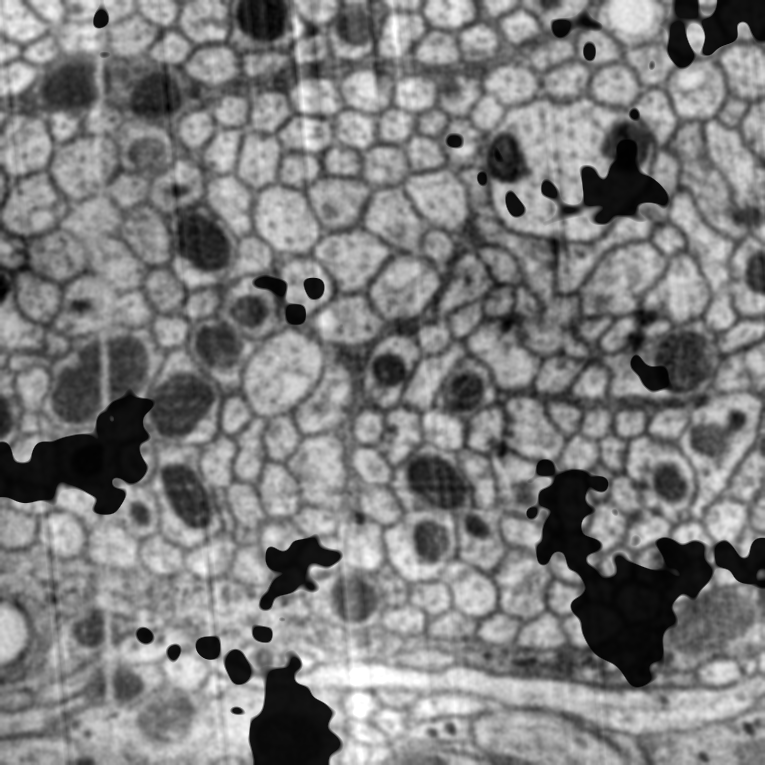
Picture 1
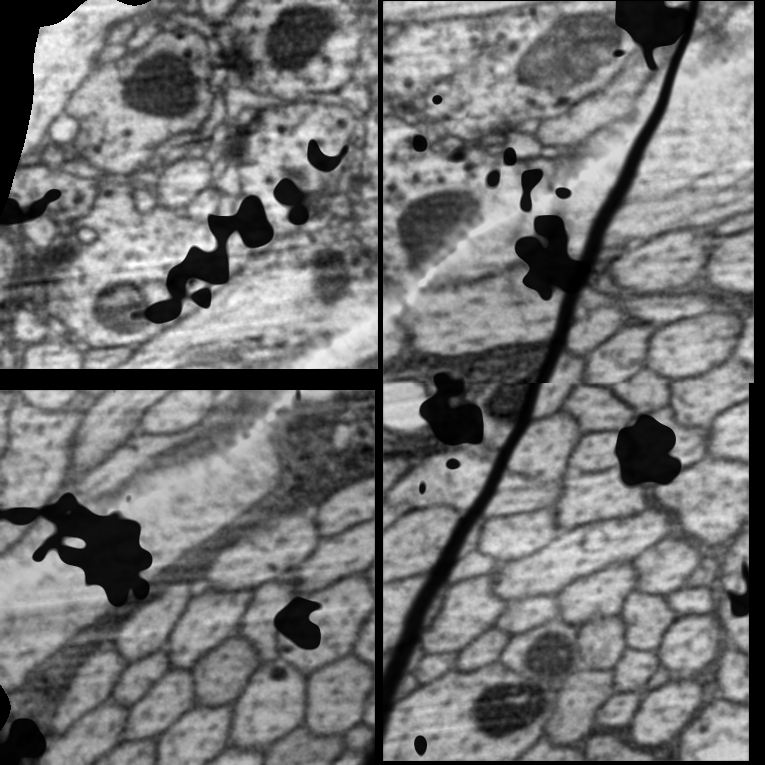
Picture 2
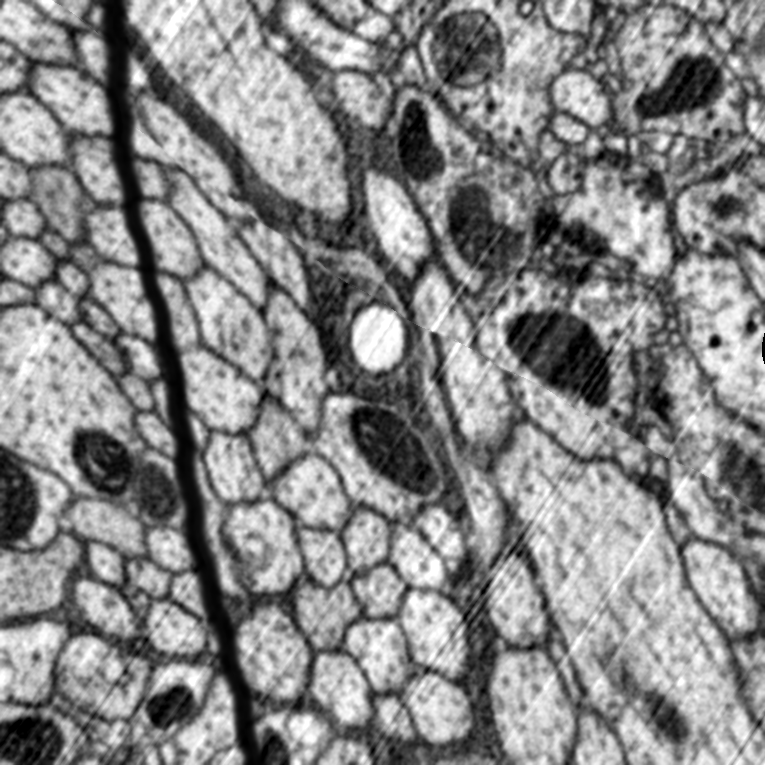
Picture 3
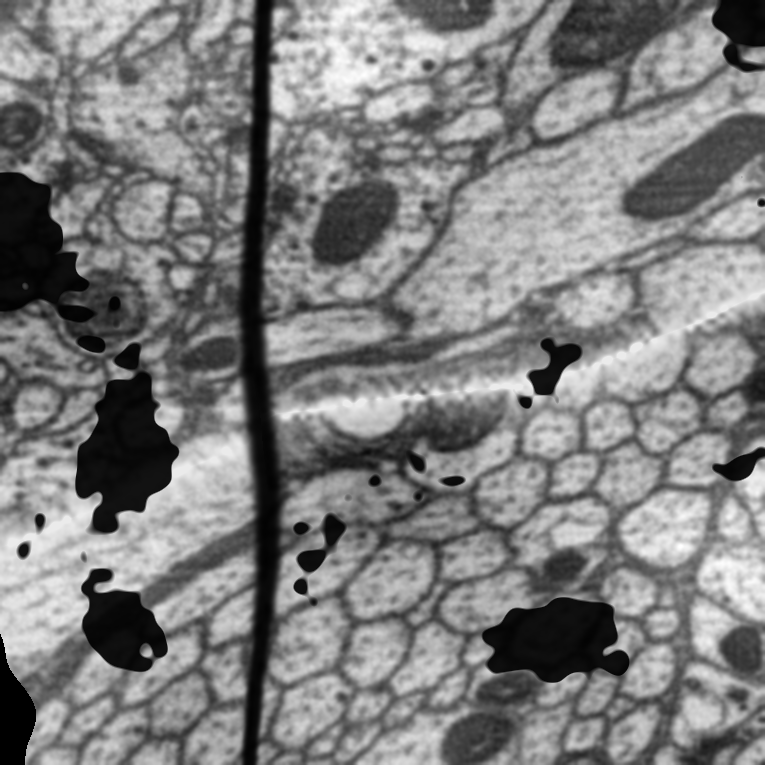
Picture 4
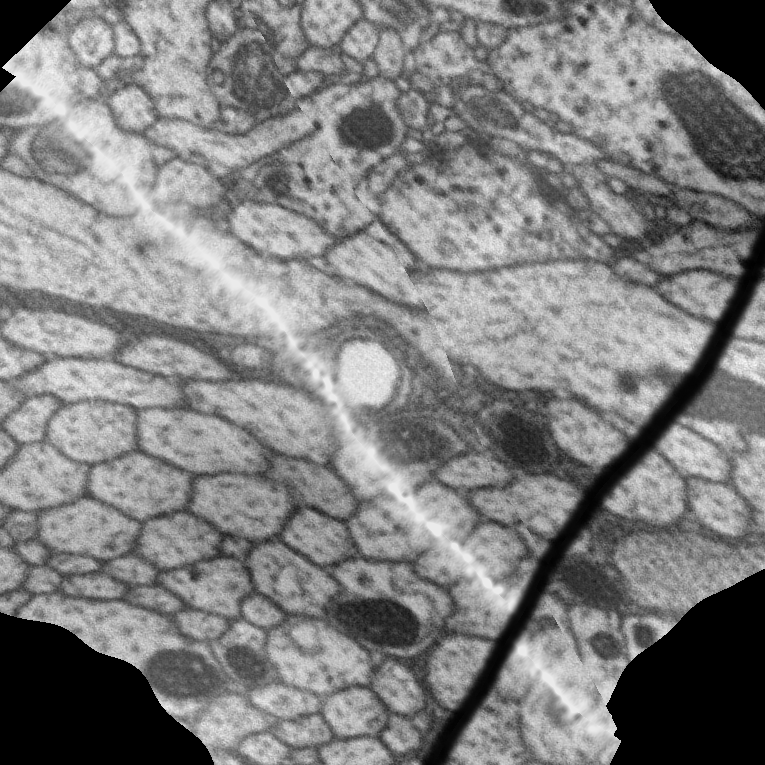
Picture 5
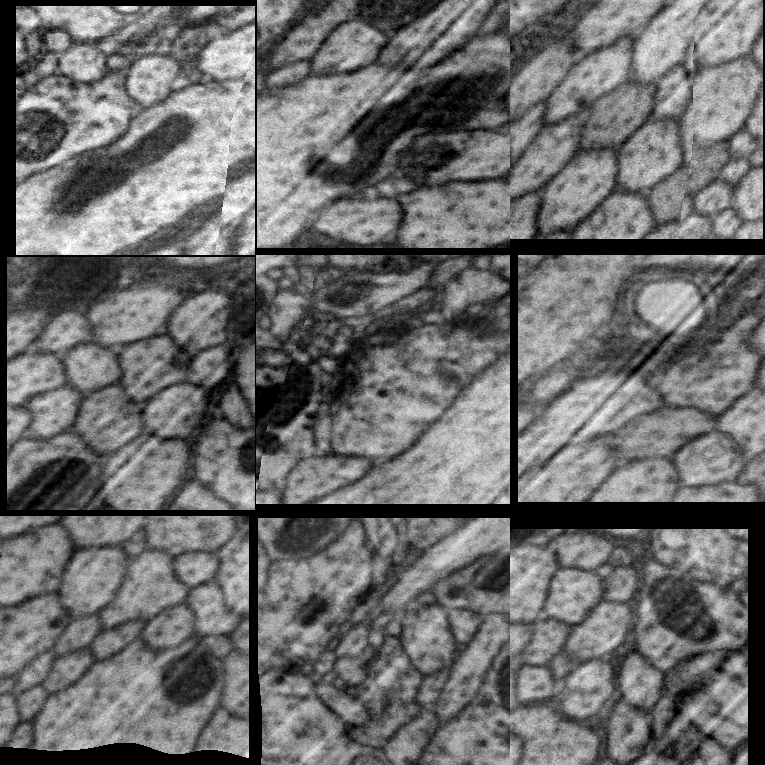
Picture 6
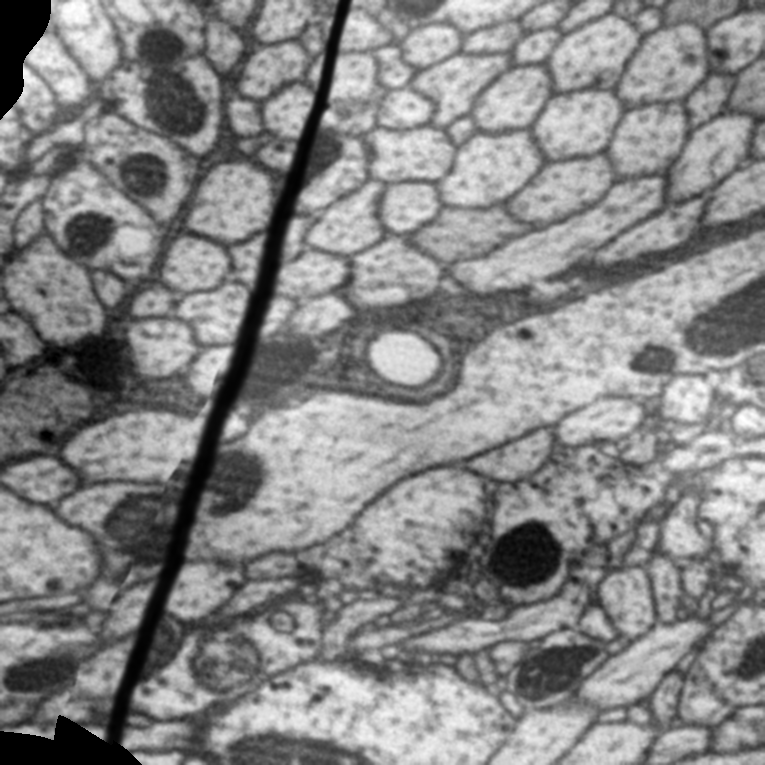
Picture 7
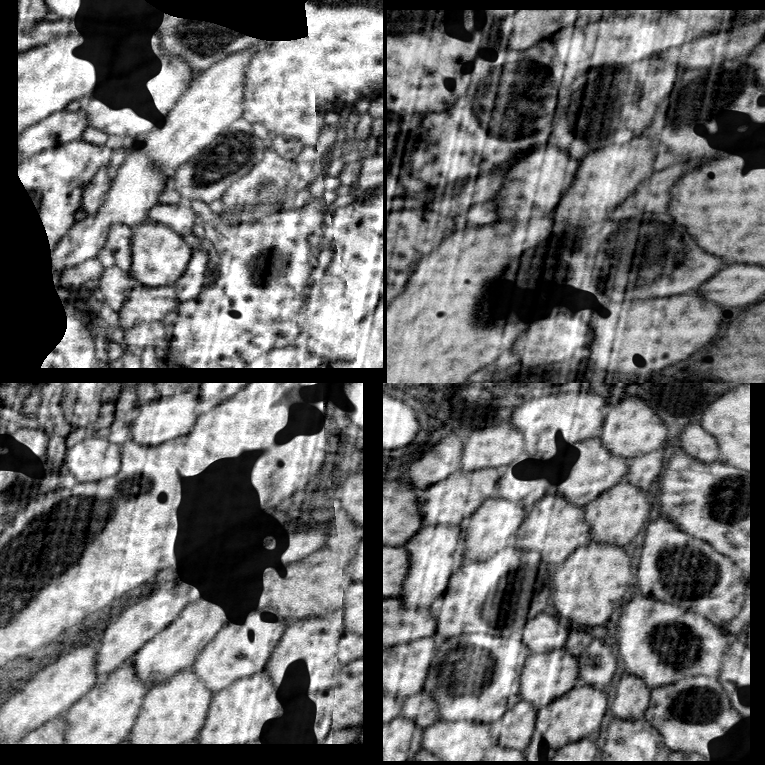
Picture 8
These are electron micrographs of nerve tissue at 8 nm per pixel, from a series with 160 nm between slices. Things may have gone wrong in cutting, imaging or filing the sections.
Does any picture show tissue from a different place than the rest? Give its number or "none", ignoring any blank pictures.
1

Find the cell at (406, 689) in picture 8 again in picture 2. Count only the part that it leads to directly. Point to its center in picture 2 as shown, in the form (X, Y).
(528, 613)

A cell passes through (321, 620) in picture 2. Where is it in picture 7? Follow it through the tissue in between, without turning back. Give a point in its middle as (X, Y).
(648, 139)

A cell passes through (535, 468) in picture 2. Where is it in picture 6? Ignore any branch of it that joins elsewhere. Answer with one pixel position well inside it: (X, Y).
(753, 423)

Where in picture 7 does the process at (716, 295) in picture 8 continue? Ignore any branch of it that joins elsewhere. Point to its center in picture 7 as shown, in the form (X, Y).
(43, 481)

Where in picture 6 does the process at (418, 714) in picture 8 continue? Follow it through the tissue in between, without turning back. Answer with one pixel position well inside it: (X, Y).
(212, 617)

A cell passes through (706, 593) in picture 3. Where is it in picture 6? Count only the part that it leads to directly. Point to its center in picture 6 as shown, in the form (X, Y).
(354, 44)

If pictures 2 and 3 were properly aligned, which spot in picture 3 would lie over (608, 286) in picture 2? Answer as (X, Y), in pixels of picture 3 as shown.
(506, 566)

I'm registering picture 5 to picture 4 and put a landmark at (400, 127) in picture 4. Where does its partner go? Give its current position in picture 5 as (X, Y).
(603, 182)

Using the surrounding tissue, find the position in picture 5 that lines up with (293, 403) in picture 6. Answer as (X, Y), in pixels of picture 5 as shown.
(367, 146)

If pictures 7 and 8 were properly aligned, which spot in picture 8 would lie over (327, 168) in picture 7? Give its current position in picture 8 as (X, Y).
(480, 590)

